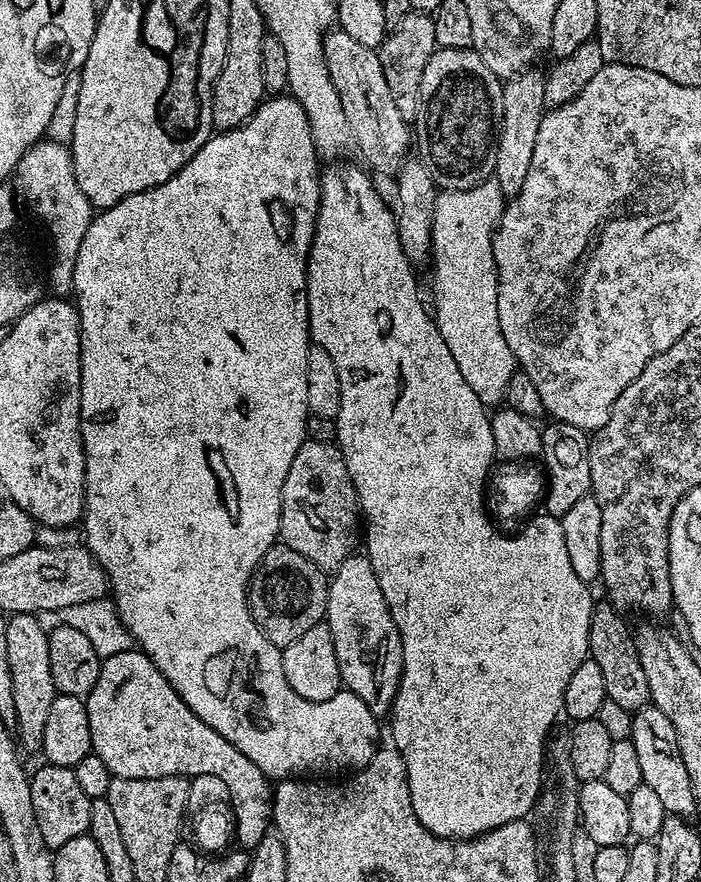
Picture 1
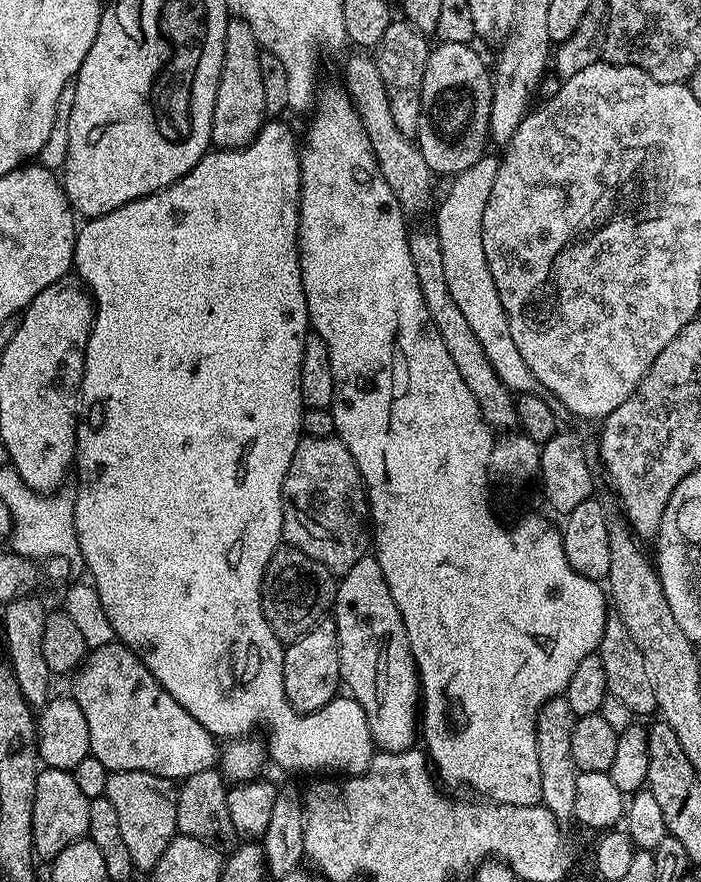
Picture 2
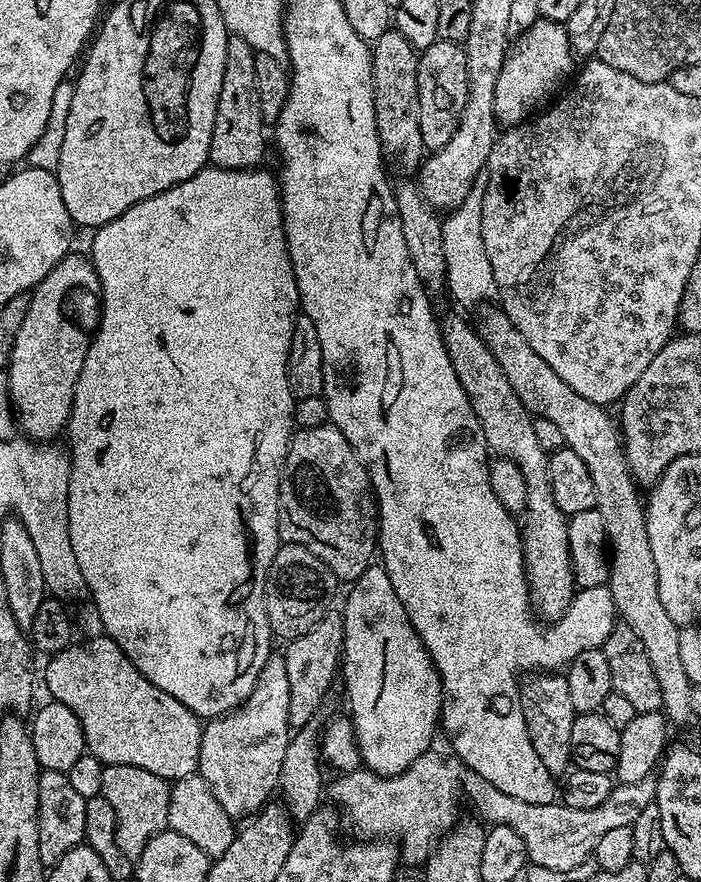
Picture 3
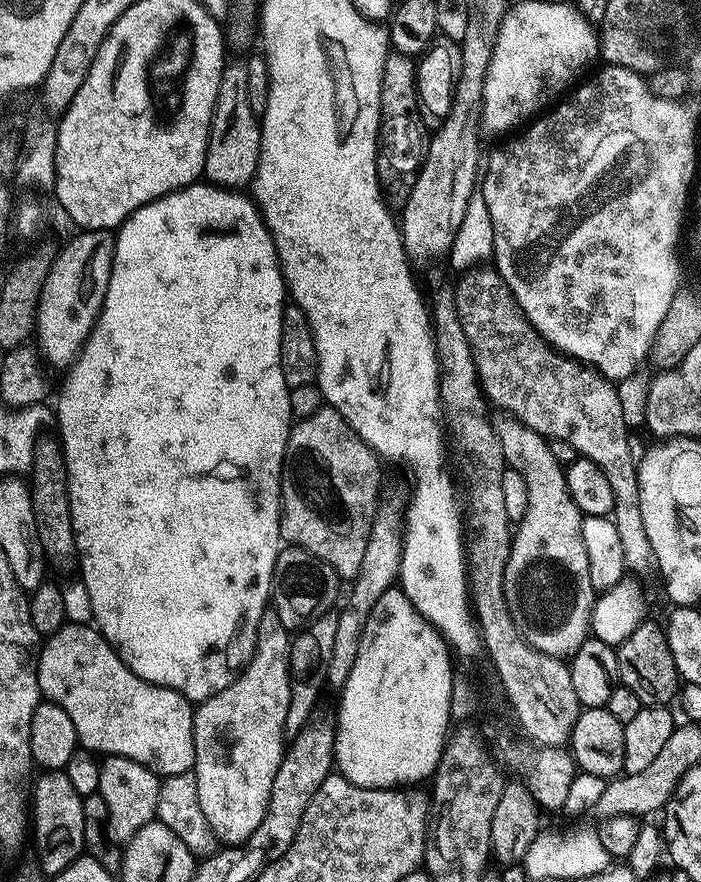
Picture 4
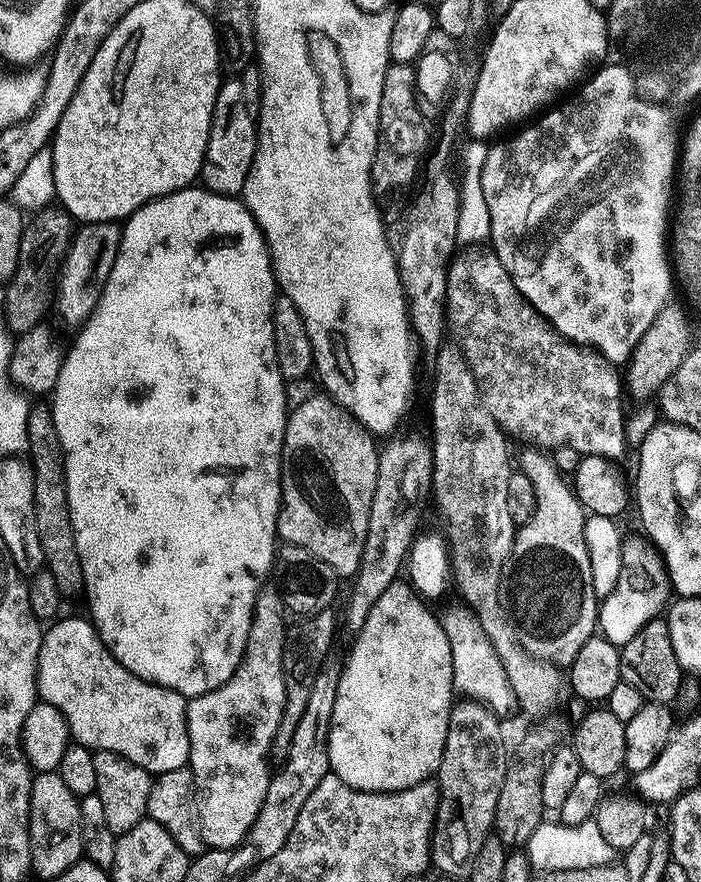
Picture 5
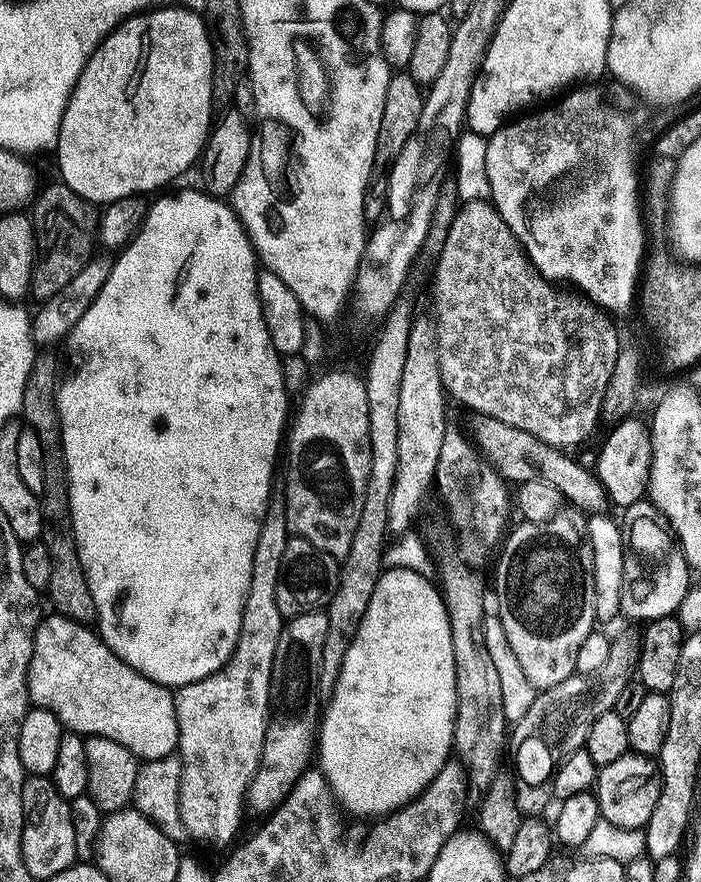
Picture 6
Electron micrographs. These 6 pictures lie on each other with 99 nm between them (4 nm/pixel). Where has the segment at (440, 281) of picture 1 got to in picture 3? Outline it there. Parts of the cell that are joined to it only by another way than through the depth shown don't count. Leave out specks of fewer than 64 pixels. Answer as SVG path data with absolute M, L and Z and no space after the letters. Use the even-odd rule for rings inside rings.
M477 182L472 192L457 208L443 217L444 253L446 254L446 288L460 304L472 308L475 304L487 305L488 299L497 295L494 270L490 270L490 258L486 258L486 246L482 242L482 198L484 185Z

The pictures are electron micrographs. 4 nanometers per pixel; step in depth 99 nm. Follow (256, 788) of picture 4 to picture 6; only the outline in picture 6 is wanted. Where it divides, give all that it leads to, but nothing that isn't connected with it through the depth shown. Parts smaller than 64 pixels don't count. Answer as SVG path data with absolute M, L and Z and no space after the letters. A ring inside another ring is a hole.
M280 506L269 507L262 522L262 534L258 534L258 546L254 546L254 570L250 570L250 590L244 599L242 630L238 634L236 649L232 656L214 674L198 682L175 689L176 717L180 742L178 755L182 762L182 786L180 787L180 809L182 822L194 841L213 844L224 848L236 836L240 819L246 809L248 787L260 765L262 746L266 738L266 726L270 711L270 686L272 685L272 663L278 638L282 634L286 620L280 615L276 587L278 570L282 566L282 554L286 554L286 542L290 539L288 524L284 520L284 510Z

